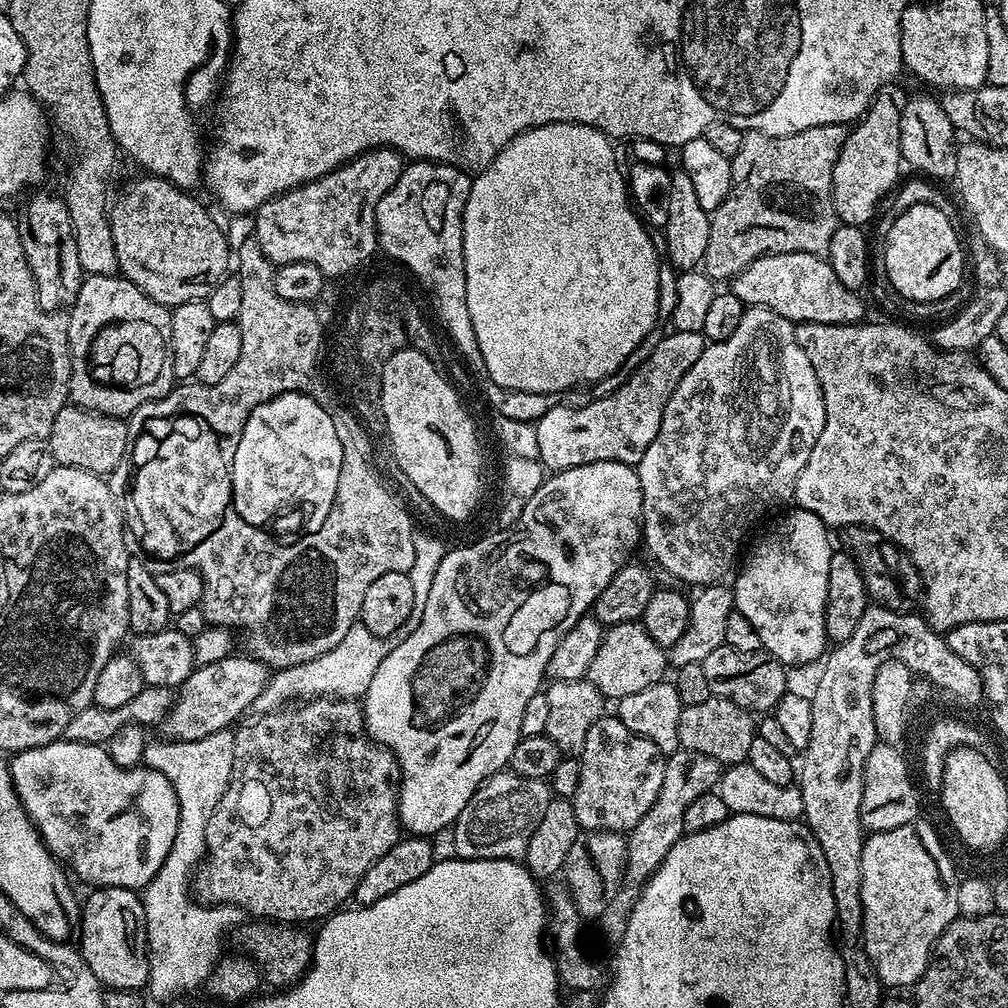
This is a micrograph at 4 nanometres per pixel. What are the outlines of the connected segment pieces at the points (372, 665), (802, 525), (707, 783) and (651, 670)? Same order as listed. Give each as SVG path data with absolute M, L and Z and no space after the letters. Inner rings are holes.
M357 622L346 630L346 638L334 646L326 654L314 658L305 664L290 666L273 671L268 678L268 685L255 702L257 713L271 712L289 702L311 700L313 698L335 698L337 700L356 700L363 698L374 679L378 666L382 666L382 658L386 658L389 641L383 636L370 634L366 626Z
M797 507L796 512L788 512L756 545L752 548L752 553L748 556L748 565L737 571L736 584L734 583L734 608L735 611L746 614L746 619L750 622L750 626L754 626L754 630L758 630L758 638L760 639L763 651L769 652L774 658L778 658L784 665L793 666L792 664L808 664L811 660L819 661L825 655L826 647L829 643L826 634L826 590L828 589L828 575L830 574L830 558L834 551L834 545L828 541L829 525L820 520L813 512L808 512L805 508Z
M678 751L671 753L664 762L662 790L658 790L658 798L650 810L627 833L628 853L624 863L622 880L628 886L643 885L656 873L656 867L663 862L680 837L685 835L683 814L686 808L700 795L713 791L720 780L722 766L714 758L706 758L706 754Z
M631 620L611 625L605 631L602 646L598 646L598 654L594 654L586 678L604 697L615 702L626 698L626 694L635 694L637 690L646 690L646 686L661 683L667 668L670 668L670 660L664 647L650 638L643 623Z

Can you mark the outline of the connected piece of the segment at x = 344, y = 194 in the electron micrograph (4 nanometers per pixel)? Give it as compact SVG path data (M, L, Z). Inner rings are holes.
M371 148L341 168L335 168L330 174L311 180L308 184L299 184L297 188L268 200L254 213L256 244L262 246L266 258L276 266L286 262L314 262L314 266L318 266L318 270L322 270L328 278L355 273L359 264L364 264L372 255L377 255L376 207L392 189L394 182L398 182L405 167L405 157L393 148Z

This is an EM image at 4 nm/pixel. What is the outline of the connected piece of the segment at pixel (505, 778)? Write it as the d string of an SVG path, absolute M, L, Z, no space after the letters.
M511 770L488 777L466 802L453 827L455 851L461 860L523 861L530 834L534 834L550 799L550 788L543 780L527 780Z

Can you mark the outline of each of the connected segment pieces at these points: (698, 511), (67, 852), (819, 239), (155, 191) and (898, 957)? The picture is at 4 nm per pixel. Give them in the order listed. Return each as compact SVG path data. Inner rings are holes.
M749 307L744 313L742 322L738 322L738 330L734 330L734 334L730 334L730 338L726 338L717 344L708 344L703 354L698 358L698 362L694 362L694 366L690 366L690 370L682 378L682 382L678 382L678 390L674 390L674 394L670 398L670 402L666 402L666 410L662 414L662 426L658 430L658 434L654 438L654 442L650 442L650 446L646 446L646 454L642 454L638 471L640 473L640 485L642 486L642 498L644 499L644 518L642 521L642 540L650 551L656 555L656 560L669 572L672 576L677 576L680 580L685 580L688 584L696 584L695 586L707 586L723 581L724 575L728 571L733 571L732 563L736 560L736 555L740 552L740 547L744 544L744 539L748 536L748 531L767 514L771 508L776 508L779 504L784 504L787 500L791 501L796 495L796 483L802 474L802 470L806 466L806 462L810 458L810 450L814 446L814 442L818 442L818 434L822 434L822 426L824 425L824 395L820 389L818 382L818 374L814 374L814 366L810 366L810 358L806 358L806 350L802 350L802 346L798 346L796 341L796 324L793 321L782 318L782 314L774 314L774 310L769 308L753 308Z
M63 738L46 746L15 753L10 767L20 803L57 860L73 873L76 871L86 883L92 884L88 886L147 888L154 874L158 874L162 862L166 862L170 846L174 846L174 838L178 834L178 794L174 794L174 786L170 786L166 777L147 766L120 768L111 760L107 747L79 744Z
M846 124L810 126L810 130L798 130L789 136L745 131L742 150L731 157L730 194L726 194L718 210L710 213L708 222L710 238L706 242L702 268L713 281L731 281L742 269L750 266L750 262L754 262L759 256L769 256L772 252L801 252L815 256L827 253L838 227L836 208L832 205L832 171L849 131L849 125Z
M141 175L141 180L132 180L120 192L120 197L110 204L108 225L114 238L114 250L118 254L119 275L134 282L153 300L165 306L182 302L207 300L218 281L230 272L228 240L216 220L192 197L191 191L179 188L163 176Z
M924 818L911 820L906 826L898 826L894 830L886 830L885 832L871 833L865 839L862 846L862 906L864 907L864 923L863 923L863 946L866 954L869 955L870 962L873 963L874 970L880 976L880 981L889 989L904 988L915 985L920 975L928 969L928 961L934 955L934 949L940 935L950 926L950 922L960 916L958 910L958 875L956 876L956 868L952 865L952 860L948 857L948 852L944 849L944 844L940 841L940 836L924 821Z

